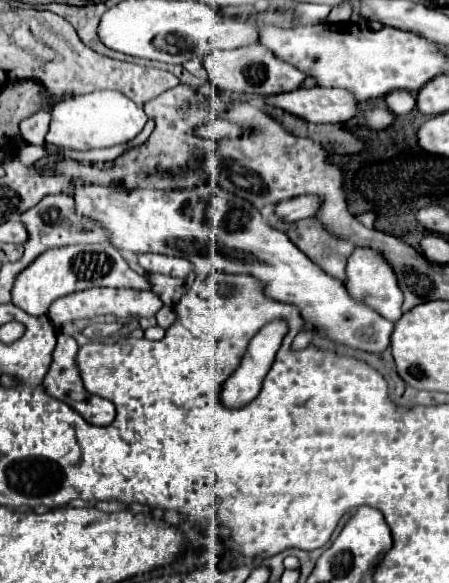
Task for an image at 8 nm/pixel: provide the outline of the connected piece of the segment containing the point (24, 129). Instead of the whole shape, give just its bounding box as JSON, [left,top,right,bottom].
[20,110,50,146]

